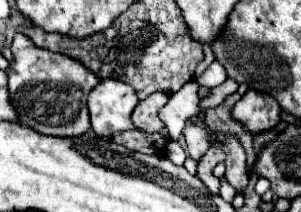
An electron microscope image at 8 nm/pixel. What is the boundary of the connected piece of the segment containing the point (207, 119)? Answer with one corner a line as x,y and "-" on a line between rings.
235,92
235,94
231,94
223,104
205,110
205,112
203,112
203,122
205,122
205,126
207,126
211,132
231,134
231,136
235,136
235,138
241,142
241,146
243,146
245,152
247,152
247,172
251,174
253,164
255,164
255,160
257,160
257,154
255,154
255,150
253,150
253,136
247,134
247,130
243,130
243,126
239,126
239,122
235,122
235,120
231,118
231,108
233,108
233,104
235,104
237,100
239,100
239,94

